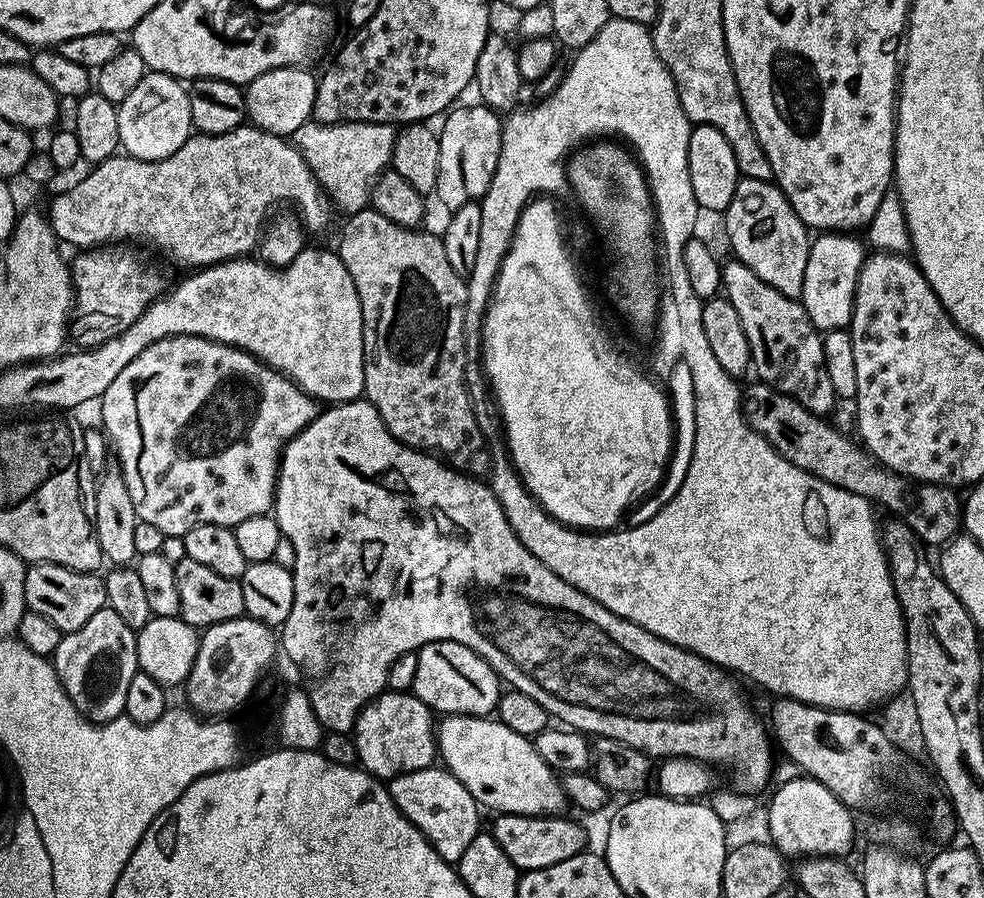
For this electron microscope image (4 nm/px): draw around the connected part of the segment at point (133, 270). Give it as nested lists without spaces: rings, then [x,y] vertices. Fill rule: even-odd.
[[[116,242],[111,246],[97,246],[77,251],[76,257],[71,257],[74,315],[70,320],[70,336],[73,341],[76,339],[80,343],[77,345],[91,350],[122,334],[134,322],[138,322],[138,318],[152,305],[152,301],[165,291],[163,274],[154,265],[147,264],[132,248],[135,247]]]

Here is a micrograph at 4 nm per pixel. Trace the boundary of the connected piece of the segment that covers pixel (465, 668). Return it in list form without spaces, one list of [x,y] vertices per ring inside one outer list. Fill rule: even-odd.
[[[435,640],[416,652],[418,671],[410,689],[433,713],[450,716],[488,718],[499,709],[502,681],[481,656],[470,646],[449,640]],[[444,712],[444,713],[440,713]]]

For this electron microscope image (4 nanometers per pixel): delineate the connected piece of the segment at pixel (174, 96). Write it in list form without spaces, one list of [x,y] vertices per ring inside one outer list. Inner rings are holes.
[[[149,71],[134,91],[117,105],[119,140],[123,151],[143,161],[161,161],[180,149],[192,135],[187,89],[170,75]]]

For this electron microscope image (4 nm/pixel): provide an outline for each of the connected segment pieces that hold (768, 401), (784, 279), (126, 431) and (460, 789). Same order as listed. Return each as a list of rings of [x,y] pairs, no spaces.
[[[755,382],[742,392],[744,420],[786,462],[817,476],[822,482],[830,482],[842,490],[850,490],[869,502],[881,504],[895,519],[901,521],[921,545],[943,546],[962,528],[962,500],[947,484],[921,484],[890,472],[867,448],[844,432],[839,432],[825,417],[806,410],[794,398],[774,390],[768,384]]]
[[[741,179],[730,206],[722,213],[722,220],[735,259],[750,266],[750,270],[754,270],[762,282],[774,286],[774,290],[793,298],[800,297],[802,278],[806,275],[810,232],[798,214],[794,214],[790,202],[775,182]]]
[[[171,336],[146,346],[146,350],[142,350],[142,354],[138,354],[138,358],[134,358],[134,362],[130,362],[130,366],[126,366],[126,370],[122,370],[122,374],[118,374],[114,382],[110,382],[110,386],[98,401],[98,407],[102,431],[114,449],[115,456],[117,454],[120,458],[118,467],[126,478],[126,490],[130,490],[137,521],[158,526],[164,537],[184,537],[199,524],[235,529],[236,524],[246,522],[246,518],[269,515],[276,502],[276,475],[280,473],[280,458],[284,454],[284,445],[294,439],[299,432],[303,432],[304,427],[318,415],[317,401],[307,396],[292,379],[282,375],[277,368],[271,368],[241,348],[220,344],[217,340],[207,340],[201,336]]]
[[[433,766],[401,774],[386,784],[396,809],[420,831],[438,850],[443,860],[459,862],[462,854],[470,847],[470,842],[482,830],[480,815],[482,809],[476,799],[454,778],[454,774],[443,766]]]

